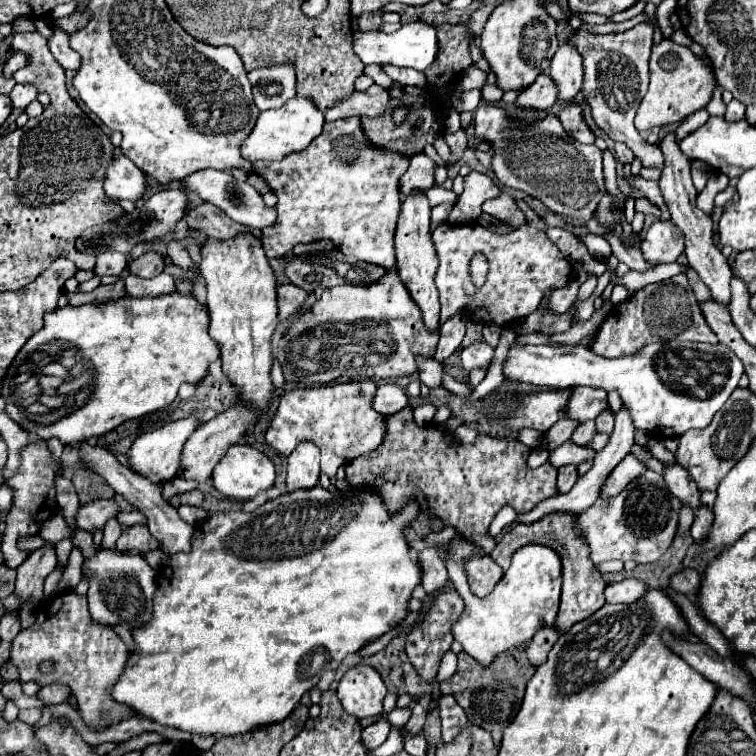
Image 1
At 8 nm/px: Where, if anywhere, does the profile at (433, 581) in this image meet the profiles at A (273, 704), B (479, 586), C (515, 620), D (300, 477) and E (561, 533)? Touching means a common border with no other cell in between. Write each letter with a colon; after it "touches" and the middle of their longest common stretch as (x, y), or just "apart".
A: touches (418, 566)
B: apart
C: touches (447, 572)
D: apart
E: apart

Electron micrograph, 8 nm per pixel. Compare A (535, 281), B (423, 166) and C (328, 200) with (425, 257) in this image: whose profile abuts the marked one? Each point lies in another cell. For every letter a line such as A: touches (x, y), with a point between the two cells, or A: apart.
A: touches (435, 276)
B: touches (412, 193)
C: touches (394, 235)

